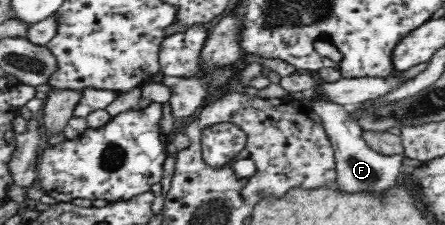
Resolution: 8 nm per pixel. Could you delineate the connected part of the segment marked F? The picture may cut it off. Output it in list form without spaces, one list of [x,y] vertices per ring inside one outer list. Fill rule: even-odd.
[[[319,99],[310,103],[313,110],[321,117],[325,132],[330,138],[335,152],[335,168],[337,177],[332,184],[336,190],[346,193],[358,193],[358,191],[376,191],[384,193],[390,187],[398,183],[403,157],[400,155],[386,156],[374,152],[363,138],[363,130],[356,120],[350,118],[349,108],[332,103],[328,100]]]

